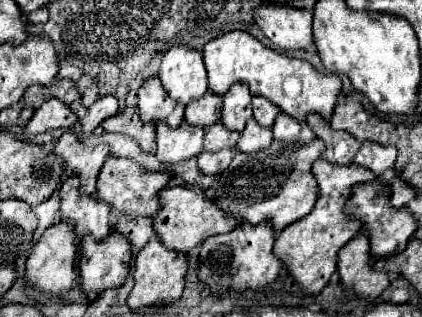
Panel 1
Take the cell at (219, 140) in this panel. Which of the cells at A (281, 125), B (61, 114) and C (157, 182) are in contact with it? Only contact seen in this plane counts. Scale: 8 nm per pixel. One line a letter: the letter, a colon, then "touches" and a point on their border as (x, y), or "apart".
A: apart
B: apart
C: apart

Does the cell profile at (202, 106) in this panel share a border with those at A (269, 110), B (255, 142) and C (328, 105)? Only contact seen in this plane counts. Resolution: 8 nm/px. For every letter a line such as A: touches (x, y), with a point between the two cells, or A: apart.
A: apart
B: apart
C: touches (214, 92)

